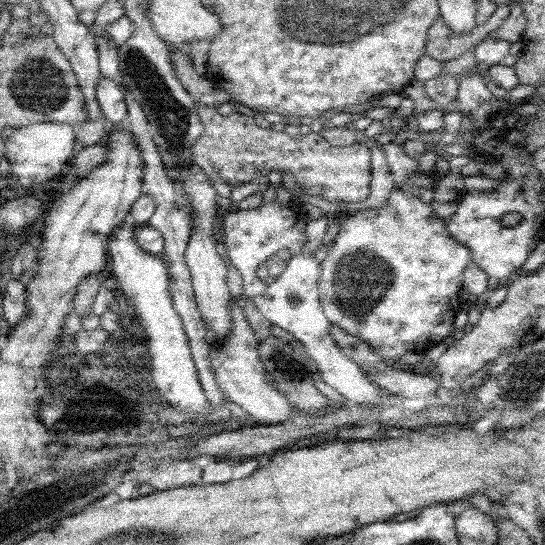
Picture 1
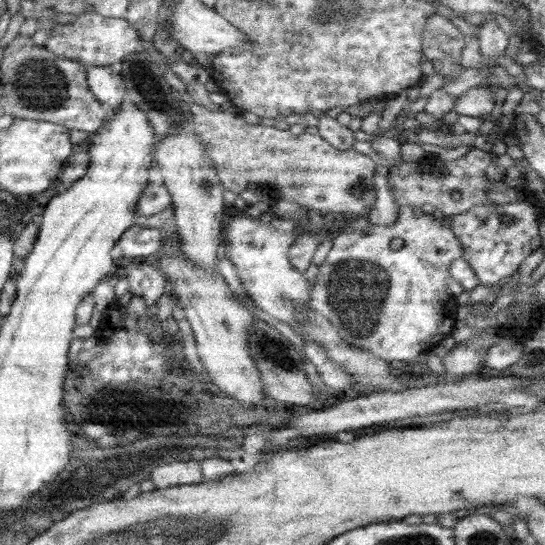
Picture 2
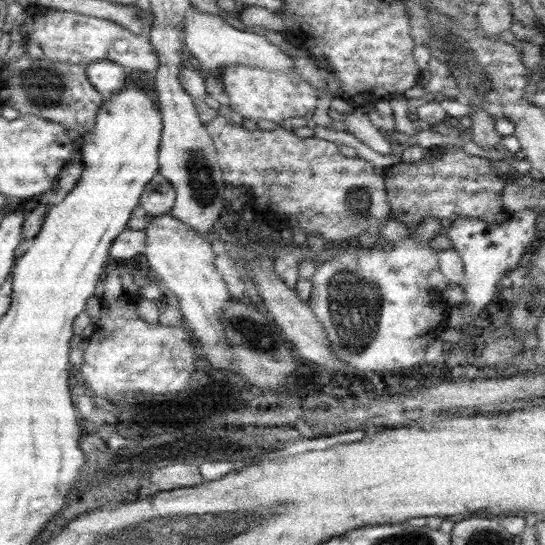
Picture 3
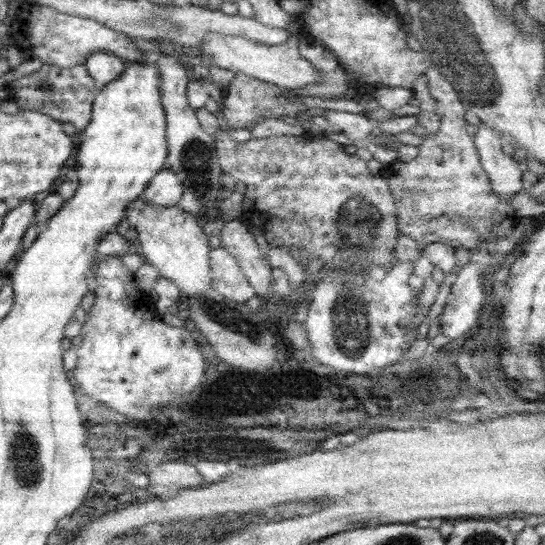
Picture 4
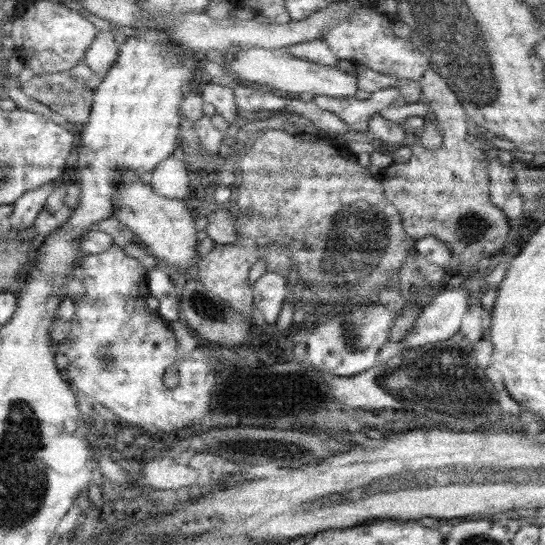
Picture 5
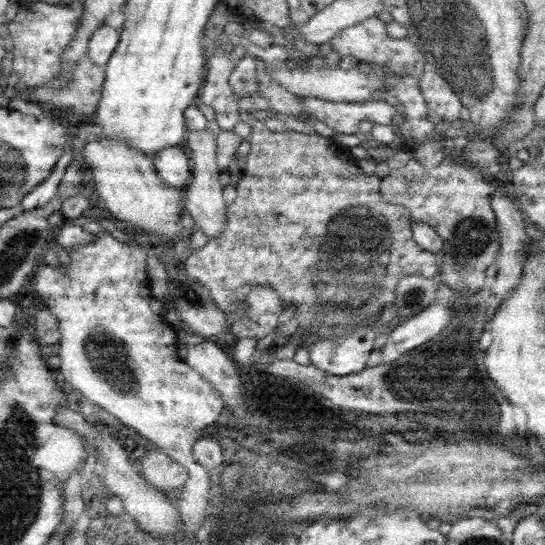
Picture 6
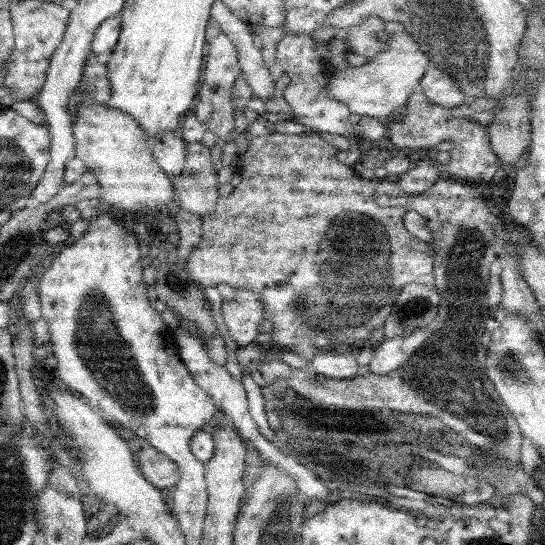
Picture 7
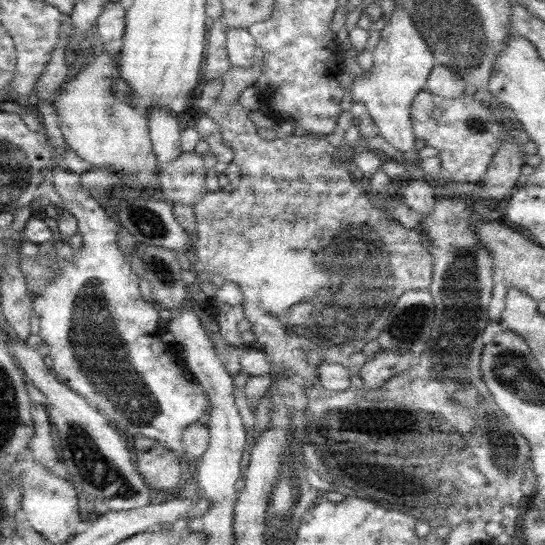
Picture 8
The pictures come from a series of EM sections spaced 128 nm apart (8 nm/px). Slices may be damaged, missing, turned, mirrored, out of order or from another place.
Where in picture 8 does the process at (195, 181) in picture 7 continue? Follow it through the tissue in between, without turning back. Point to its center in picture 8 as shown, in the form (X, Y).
(184, 182)

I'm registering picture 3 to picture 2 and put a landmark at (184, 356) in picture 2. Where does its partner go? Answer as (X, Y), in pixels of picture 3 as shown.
(184, 356)

